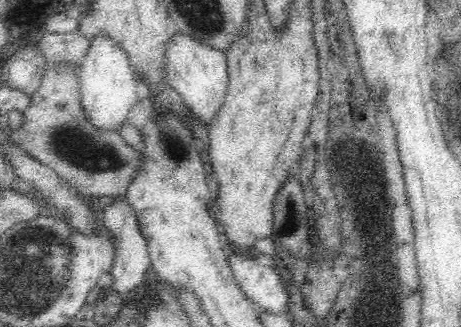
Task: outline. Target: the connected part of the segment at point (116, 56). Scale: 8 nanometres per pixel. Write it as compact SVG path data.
M105 35L96 36L90 40L86 57L77 68L77 74L80 78L80 106L87 121L102 132L119 131L127 120L129 111L139 101L136 94L138 81L127 53L115 40Z

